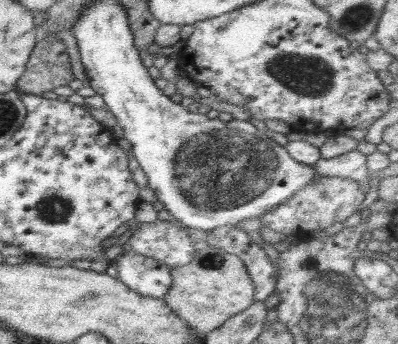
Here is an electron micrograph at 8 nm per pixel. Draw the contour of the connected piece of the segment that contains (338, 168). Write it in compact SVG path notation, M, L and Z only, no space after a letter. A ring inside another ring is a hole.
M354 150L331 159L320 159L314 163L316 172L327 177L342 177L356 181L362 191L367 192L370 187L370 171L366 167L367 156Z

